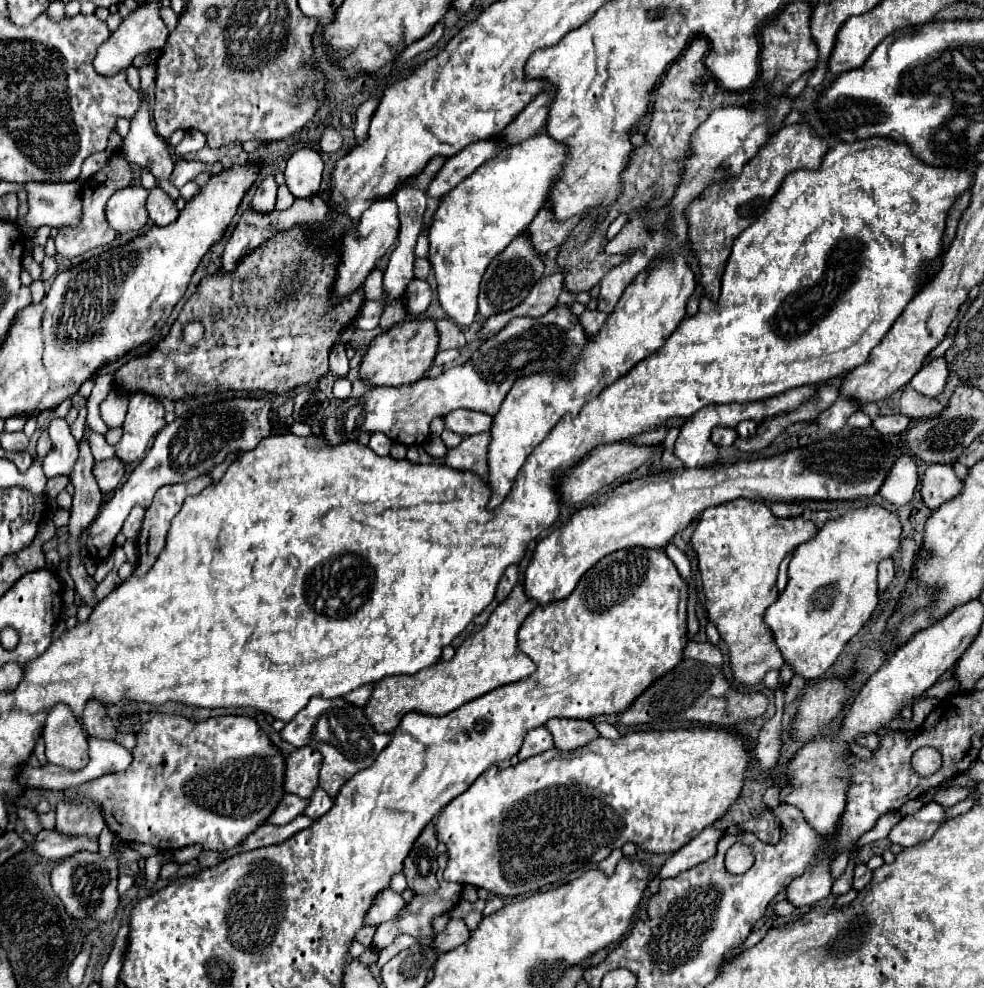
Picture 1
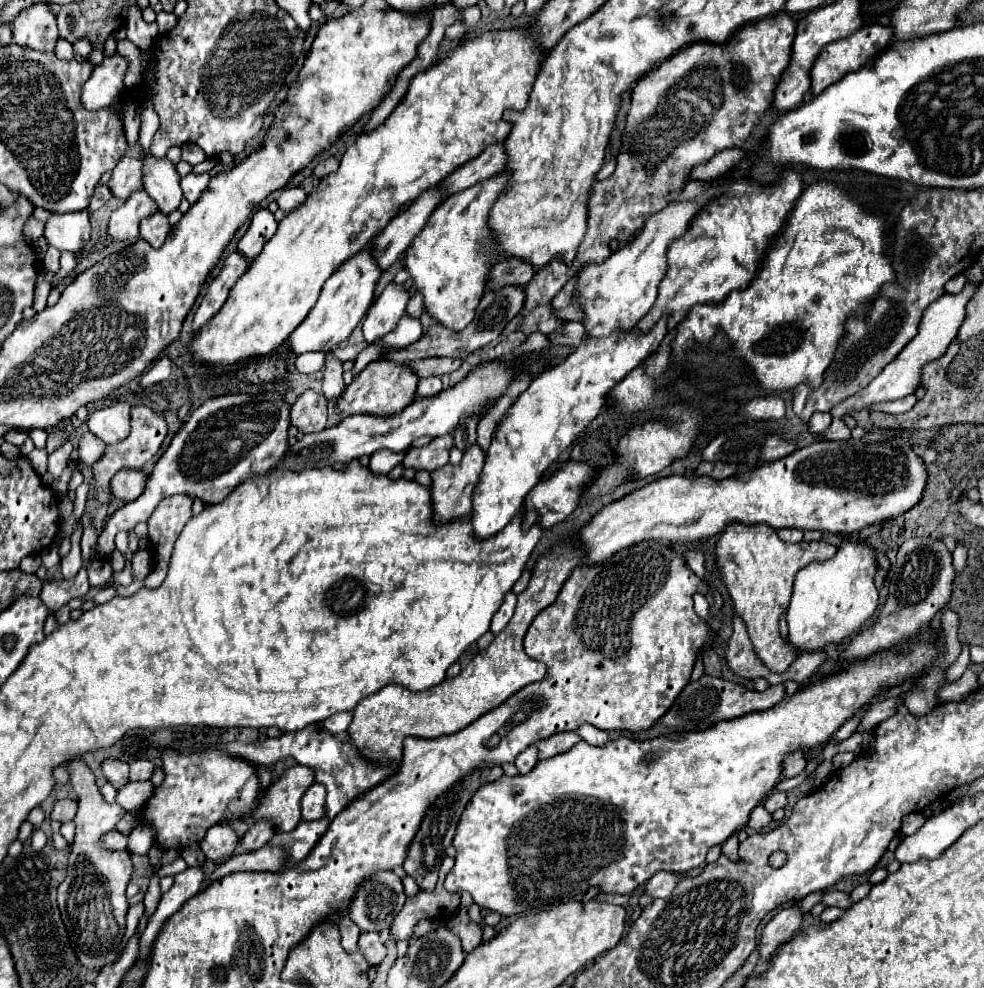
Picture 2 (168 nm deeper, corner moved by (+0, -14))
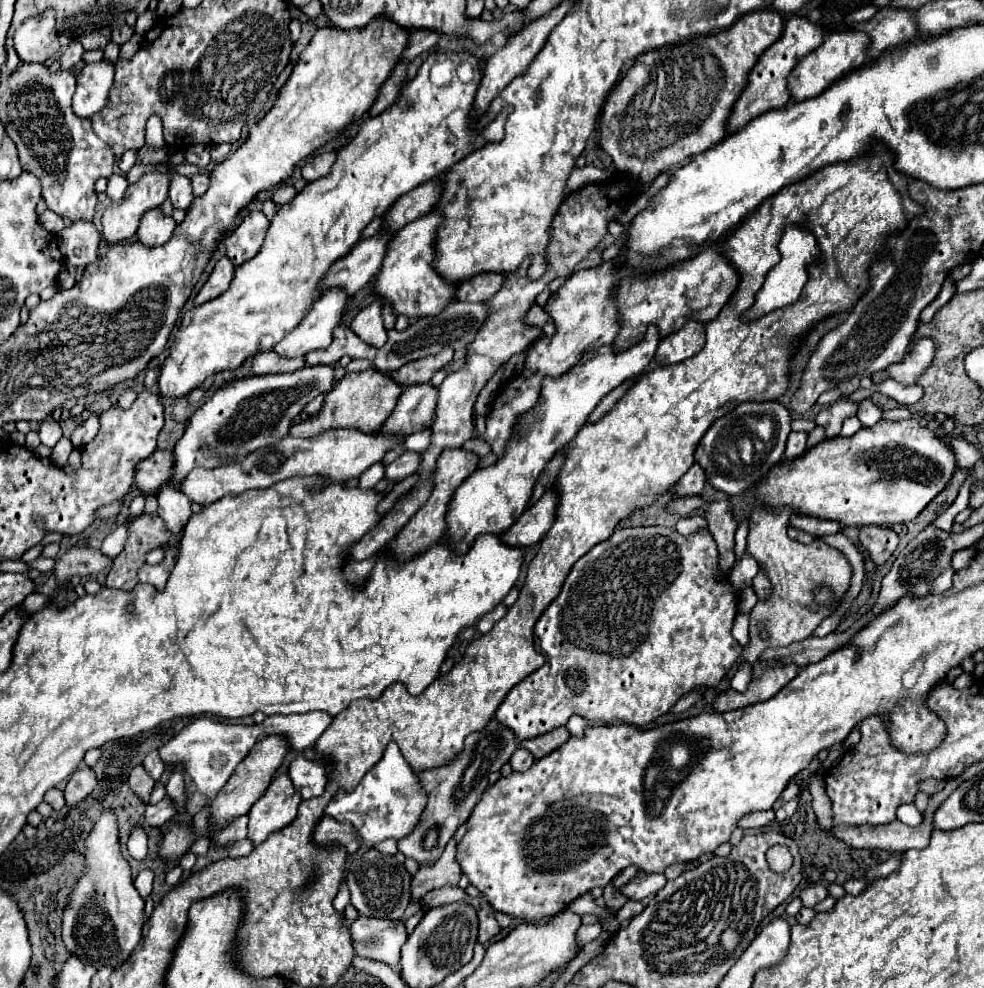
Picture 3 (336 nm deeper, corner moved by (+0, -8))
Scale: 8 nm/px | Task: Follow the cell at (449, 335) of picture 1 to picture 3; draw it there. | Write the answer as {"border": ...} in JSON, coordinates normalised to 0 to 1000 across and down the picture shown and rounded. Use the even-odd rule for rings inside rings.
{"border":[[[451,352],[447,358],[429,362],[429,364],[419,364],[415,368],[411,368],[407,374],[398,377],[396,381],[407,387],[409,391],[417,391],[417,389],[429,389],[429,387],[437,387],[441,377],[445,377],[447,372],[451,372],[453,368],[457,368],[460,363],[461,354]]]}

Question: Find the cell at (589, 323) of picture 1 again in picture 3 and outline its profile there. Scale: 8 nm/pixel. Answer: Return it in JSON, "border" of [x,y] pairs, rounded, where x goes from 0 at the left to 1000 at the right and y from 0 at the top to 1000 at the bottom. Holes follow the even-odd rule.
{"border":[[[547,308],[539,312],[539,316],[535,318],[535,324],[537,324],[537,328],[549,330],[549,332],[553,334],[553,338],[555,338],[555,340],[561,340],[561,338],[563,338],[563,334],[565,334],[565,328],[561,326],[561,322],[559,322],[559,320],[555,318],[555,314],[553,314],[553,312],[549,312]]]}

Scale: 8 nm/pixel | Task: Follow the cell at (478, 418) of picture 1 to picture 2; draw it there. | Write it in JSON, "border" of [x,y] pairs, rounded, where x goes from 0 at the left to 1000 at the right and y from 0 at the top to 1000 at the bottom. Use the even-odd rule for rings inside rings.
{"border":[[[455,439],[439,443],[439,447],[429,453],[419,453],[411,464],[411,474],[435,476],[435,478],[449,474],[451,470],[455,470],[455,457],[459,453],[459,447],[461,443]]]}

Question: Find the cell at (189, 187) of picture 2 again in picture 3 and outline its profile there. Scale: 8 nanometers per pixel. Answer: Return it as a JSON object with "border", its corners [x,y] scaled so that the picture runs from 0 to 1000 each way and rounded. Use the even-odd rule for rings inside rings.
{"border":[[[197,176],[193,182],[195,182],[195,196],[197,196],[197,200],[205,198],[211,192],[211,186],[213,186],[211,176]]]}

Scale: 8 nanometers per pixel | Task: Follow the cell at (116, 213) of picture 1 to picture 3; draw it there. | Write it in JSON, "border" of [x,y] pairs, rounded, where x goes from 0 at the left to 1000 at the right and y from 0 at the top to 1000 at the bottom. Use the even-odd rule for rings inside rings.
{"border":[[[152,174],[146,176],[138,186],[134,186],[128,198],[114,204],[104,219],[104,239],[112,247],[120,247],[138,237],[142,221],[148,213],[165,209],[171,200],[173,176]]]}

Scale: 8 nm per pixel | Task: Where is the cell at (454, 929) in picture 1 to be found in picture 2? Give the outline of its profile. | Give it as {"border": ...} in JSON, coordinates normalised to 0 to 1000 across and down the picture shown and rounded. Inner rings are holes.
{"border":[[[465,919],[465,923],[457,929],[455,937],[467,947],[472,964],[480,964],[490,953],[490,935],[484,935],[476,929],[474,919]]]}

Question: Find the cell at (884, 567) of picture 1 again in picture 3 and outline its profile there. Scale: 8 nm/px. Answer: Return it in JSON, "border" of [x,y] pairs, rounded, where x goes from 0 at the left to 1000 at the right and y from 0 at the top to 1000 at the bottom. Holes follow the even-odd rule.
{"border":[[[876,532],[874,534],[874,549],[882,557],[884,567],[890,575],[894,575],[911,557],[913,543],[911,538],[894,532]]]}

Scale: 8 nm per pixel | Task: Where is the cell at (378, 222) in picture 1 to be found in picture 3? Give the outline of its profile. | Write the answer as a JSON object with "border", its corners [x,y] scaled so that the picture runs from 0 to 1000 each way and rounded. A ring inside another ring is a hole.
{"border":[[[350,291],[329,296],[319,312],[309,320],[309,324],[278,350],[278,356],[301,362],[311,360],[317,354],[329,354],[337,346],[339,330],[346,328],[354,304],[356,300]]]}

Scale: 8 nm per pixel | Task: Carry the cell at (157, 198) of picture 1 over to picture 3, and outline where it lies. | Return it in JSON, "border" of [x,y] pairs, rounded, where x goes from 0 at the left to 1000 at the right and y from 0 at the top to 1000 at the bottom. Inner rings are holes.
{"border":[[[163,211],[150,213],[150,217],[146,217],[146,221],[142,225],[140,243],[148,249],[163,249],[175,239],[177,231],[179,231],[177,221],[167,219]]]}

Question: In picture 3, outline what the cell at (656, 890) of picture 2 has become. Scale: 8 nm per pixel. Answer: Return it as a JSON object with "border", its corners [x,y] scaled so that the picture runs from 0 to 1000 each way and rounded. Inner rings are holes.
{"border":[[[650,885],[632,899],[632,905],[636,905],[640,911],[654,911],[667,907],[673,897],[677,897],[675,885]]]}

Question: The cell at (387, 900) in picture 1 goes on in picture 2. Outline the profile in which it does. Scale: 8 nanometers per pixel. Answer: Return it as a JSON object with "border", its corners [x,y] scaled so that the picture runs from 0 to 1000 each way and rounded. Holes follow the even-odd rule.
{"border":[[[384,881],[364,897],[354,917],[354,927],[368,943],[388,943],[396,939],[411,913],[409,889],[398,881]]]}

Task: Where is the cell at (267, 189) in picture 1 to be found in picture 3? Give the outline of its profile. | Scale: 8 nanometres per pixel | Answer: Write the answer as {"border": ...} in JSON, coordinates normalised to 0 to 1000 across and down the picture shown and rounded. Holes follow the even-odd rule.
{"border":[[[254,215],[248,225],[230,241],[230,259],[238,269],[244,269],[258,261],[270,241],[274,223],[268,215]]]}

